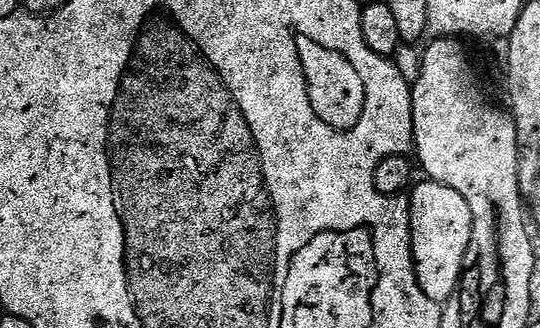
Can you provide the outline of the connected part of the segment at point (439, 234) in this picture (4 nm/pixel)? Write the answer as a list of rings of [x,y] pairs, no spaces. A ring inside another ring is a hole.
[[[429,178],[423,181],[423,184],[415,183],[408,196],[414,269],[420,290],[424,290],[432,302],[444,306],[449,300],[455,299],[458,291],[462,259],[466,256],[468,242],[472,238],[472,210],[468,210],[468,202],[464,202],[456,190]]]

